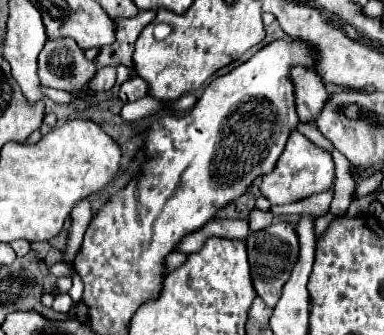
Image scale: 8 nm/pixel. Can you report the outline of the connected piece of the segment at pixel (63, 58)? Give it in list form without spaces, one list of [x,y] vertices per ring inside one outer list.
[[[73,38],[49,40],[39,52],[39,78],[47,88],[75,92],[85,88],[95,72],[95,62],[85,58]]]

